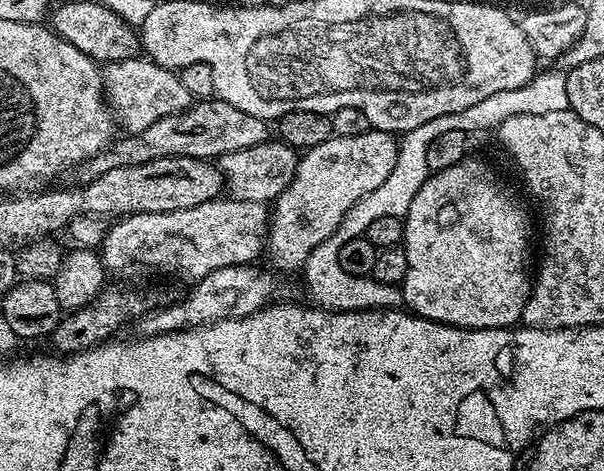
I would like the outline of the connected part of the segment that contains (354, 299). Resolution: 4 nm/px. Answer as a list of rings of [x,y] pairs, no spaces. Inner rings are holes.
[[[550,69],[547,73],[535,72],[533,79],[524,83],[524,87],[516,87],[516,91],[496,91],[496,95],[488,95],[480,99],[480,103],[472,103],[472,107],[464,107],[464,111],[452,111],[452,115],[440,115],[440,119],[428,119],[428,123],[420,123],[420,127],[401,134],[398,158],[396,167],[392,167],[392,175],[388,175],[388,179],[384,179],[384,183],[380,183],[376,191],[364,195],[364,199],[353,205],[348,215],[344,215],[342,226],[310,252],[305,268],[310,269],[310,293],[315,297],[313,300],[319,306],[329,306],[334,311],[399,308],[399,290],[393,285],[381,285],[379,281],[373,279],[365,282],[366,294],[362,297],[363,278],[348,275],[340,267],[338,262],[340,247],[344,247],[348,239],[365,235],[368,226],[375,219],[384,219],[384,215],[405,218],[408,207],[412,207],[412,199],[416,199],[416,191],[420,191],[420,187],[424,187],[426,182],[428,170],[424,155],[432,144],[432,139],[436,139],[436,135],[457,129],[473,131],[475,134],[486,133],[489,129],[490,132],[497,130],[498,125],[504,123],[504,119],[512,119],[512,115],[544,115],[547,111],[569,109],[566,73],[555,69]]]

